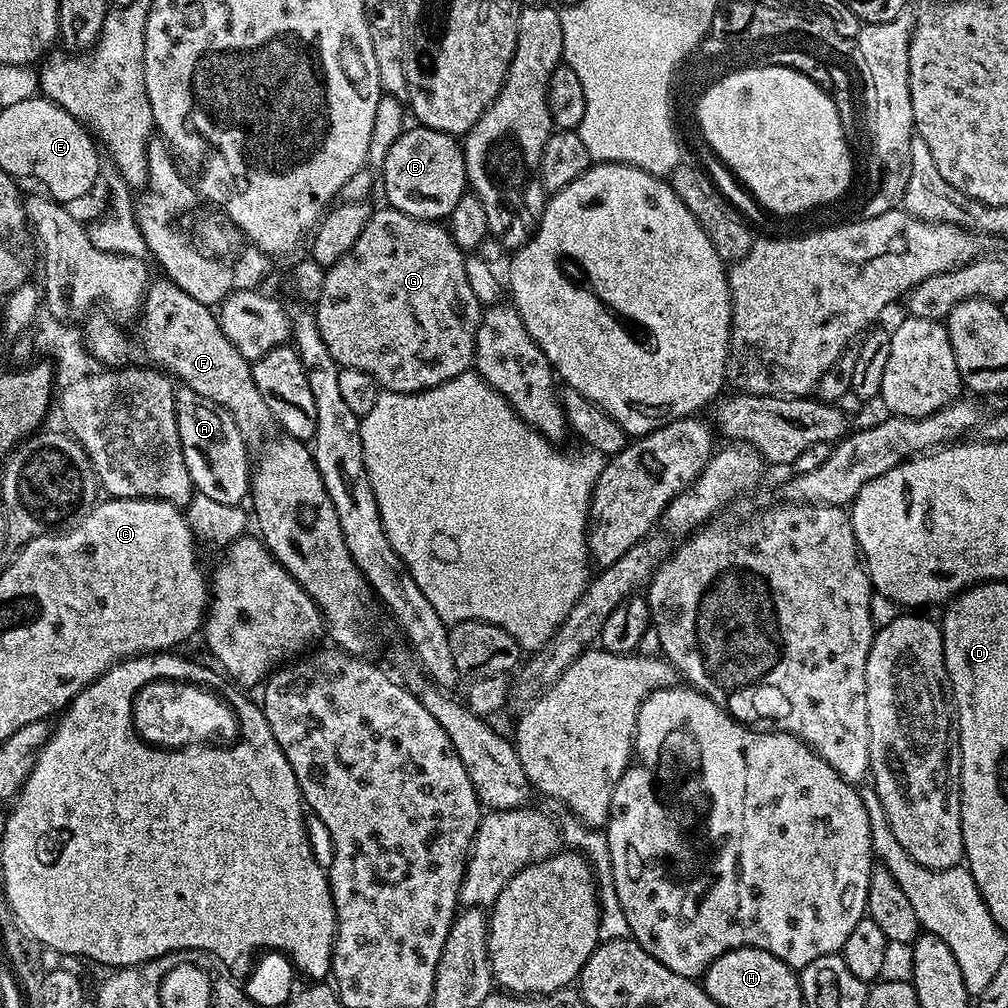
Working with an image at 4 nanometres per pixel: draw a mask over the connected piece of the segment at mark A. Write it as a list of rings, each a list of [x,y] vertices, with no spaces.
[[[186,385],[176,388],[175,414],[183,461],[186,463],[186,470],[190,473],[193,489],[199,494],[207,494],[216,502],[232,506],[241,505],[249,497],[251,491],[250,456],[248,460],[247,441],[242,438],[233,416],[224,407],[218,406],[210,398],[203,397],[202,394],[198,394]]]

